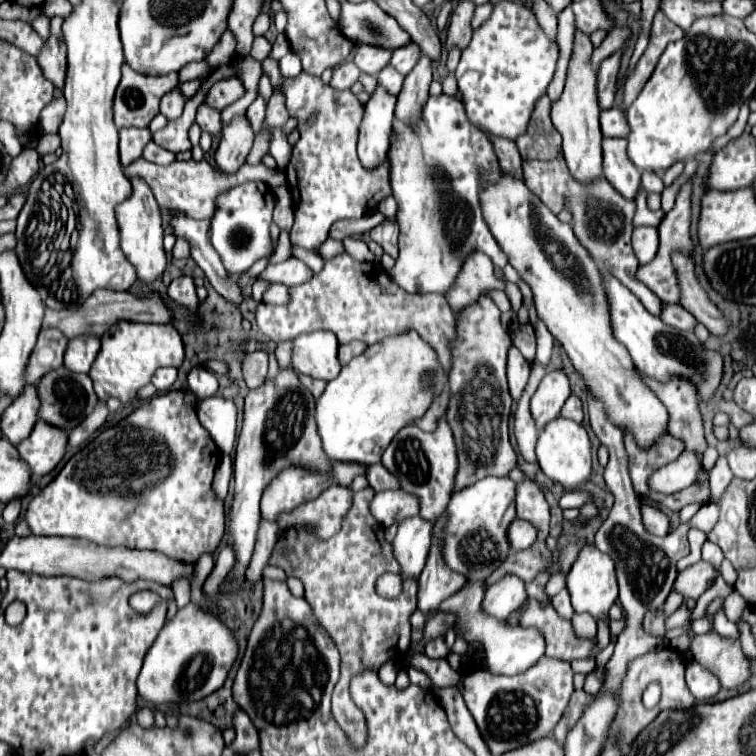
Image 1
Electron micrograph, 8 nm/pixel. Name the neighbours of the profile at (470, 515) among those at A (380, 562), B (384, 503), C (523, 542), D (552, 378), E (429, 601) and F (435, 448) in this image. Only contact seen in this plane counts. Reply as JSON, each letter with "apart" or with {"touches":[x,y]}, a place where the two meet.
{"A":"apart","B":"apart","C":{"touches":[506,534]},"D":"apart","E":{"touches":[451,568]},"F":{"touches":[446,508]}}

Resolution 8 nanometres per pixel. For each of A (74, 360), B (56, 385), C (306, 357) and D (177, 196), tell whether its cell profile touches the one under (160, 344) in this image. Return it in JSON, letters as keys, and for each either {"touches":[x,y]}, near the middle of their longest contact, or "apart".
{"A":{"touches":[96,355]},"B":{"touches":[93,386]},"C":"apart","D":"apart"}

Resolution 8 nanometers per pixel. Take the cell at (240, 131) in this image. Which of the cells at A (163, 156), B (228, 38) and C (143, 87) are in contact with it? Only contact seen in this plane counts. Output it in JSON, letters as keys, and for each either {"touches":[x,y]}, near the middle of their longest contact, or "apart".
{"A":"apart","B":"apart","C":"apart"}

